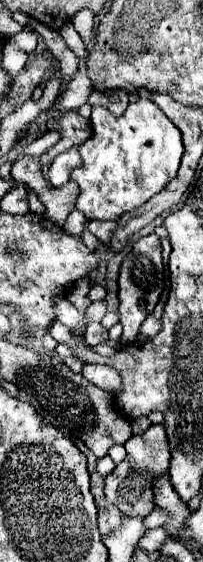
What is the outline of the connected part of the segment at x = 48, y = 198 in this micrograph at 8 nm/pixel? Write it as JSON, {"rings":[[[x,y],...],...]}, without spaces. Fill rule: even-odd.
{"rings":[[[74,181],[58,187],[58,189],[48,189],[48,185],[44,189],[38,191],[40,201],[46,205],[46,217],[50,221],[54,221],[56,225],[64,225],[66,217],[72,213],[76,197],[78,197],[78,185]]]}

